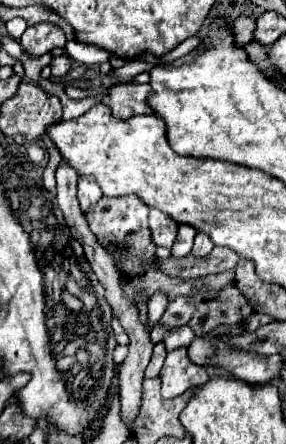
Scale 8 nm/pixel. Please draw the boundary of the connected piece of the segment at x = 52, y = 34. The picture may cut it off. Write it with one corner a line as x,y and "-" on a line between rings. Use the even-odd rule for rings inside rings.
42,22
42,24
28,26
20,38
20,44
26,54
42,56
42,54
50,52
52,48
64,48
66,36
56,24

